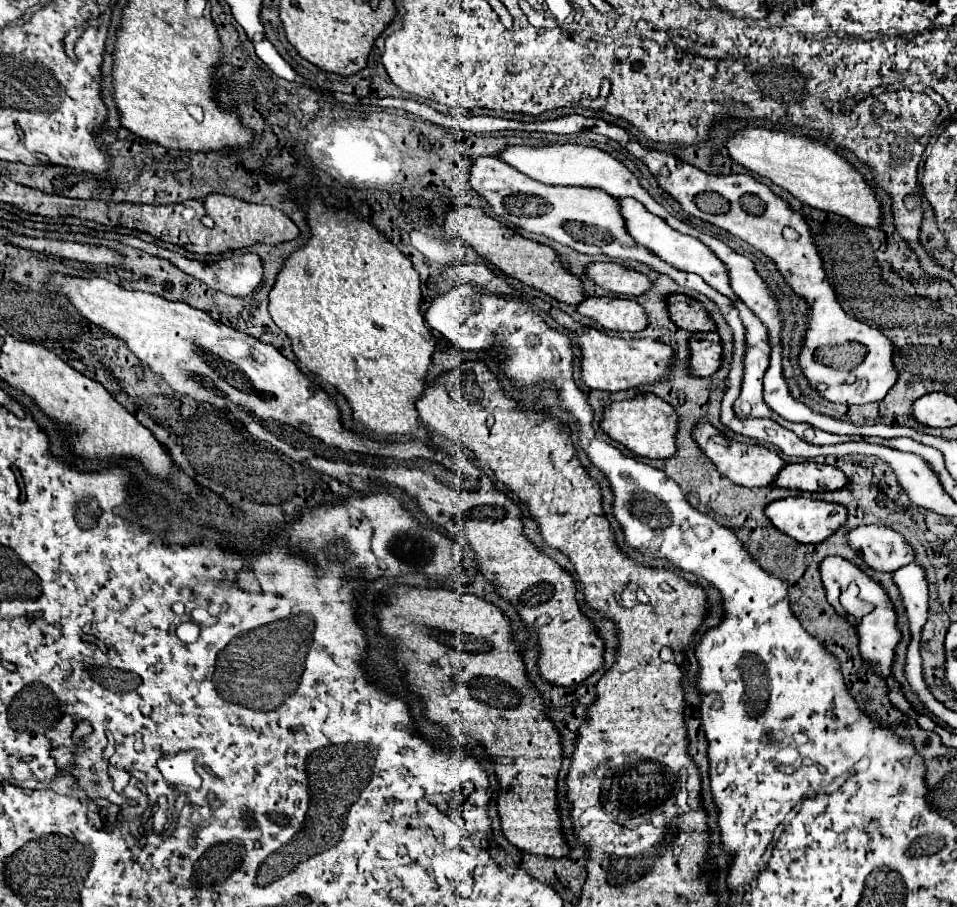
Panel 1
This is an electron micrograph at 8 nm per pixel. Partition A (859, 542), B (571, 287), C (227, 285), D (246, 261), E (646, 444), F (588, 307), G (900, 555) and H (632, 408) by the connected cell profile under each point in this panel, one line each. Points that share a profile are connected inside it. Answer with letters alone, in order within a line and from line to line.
A G
B
C D
E H
F

